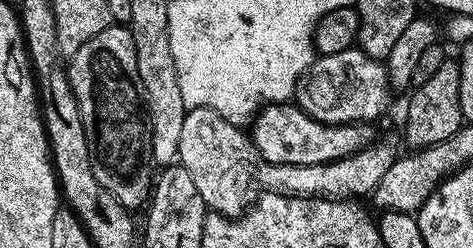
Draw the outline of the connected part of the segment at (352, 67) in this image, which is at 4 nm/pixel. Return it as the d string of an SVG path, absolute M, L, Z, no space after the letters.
M357 46L344 53L318 55L312 66L298 80L297 106L316 121L328 125L375 121L386 111L392 88L386 76L385 62L368 57Z

